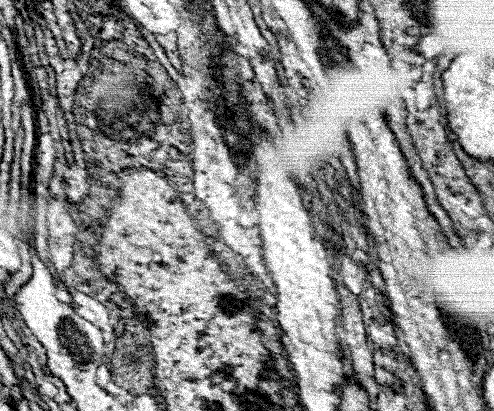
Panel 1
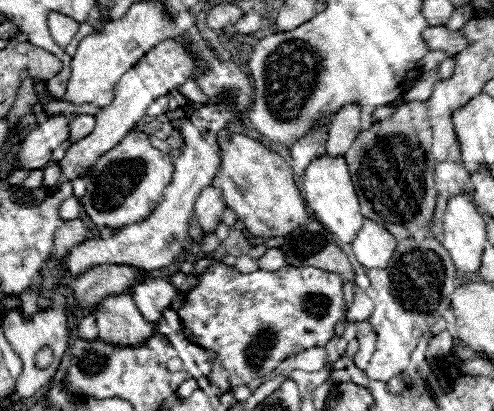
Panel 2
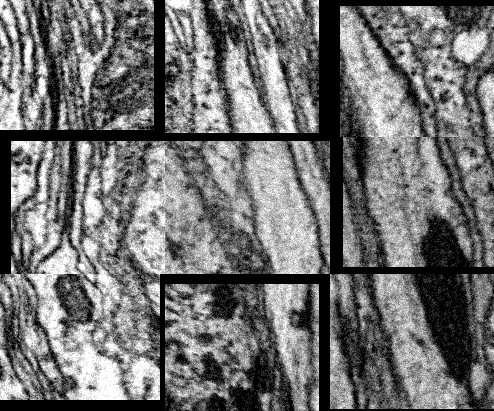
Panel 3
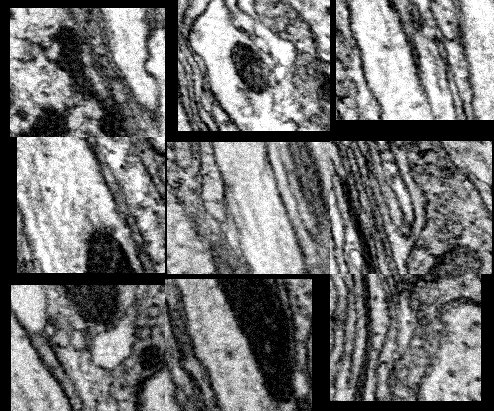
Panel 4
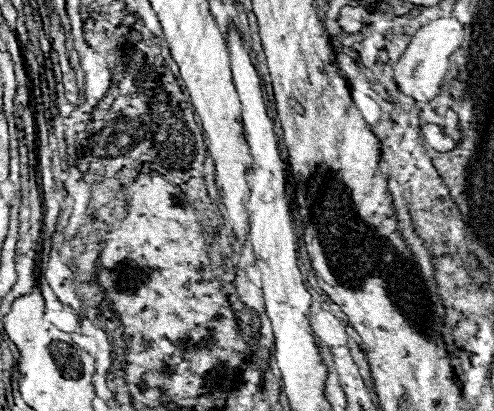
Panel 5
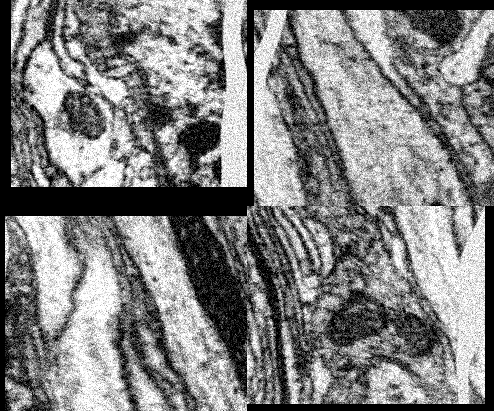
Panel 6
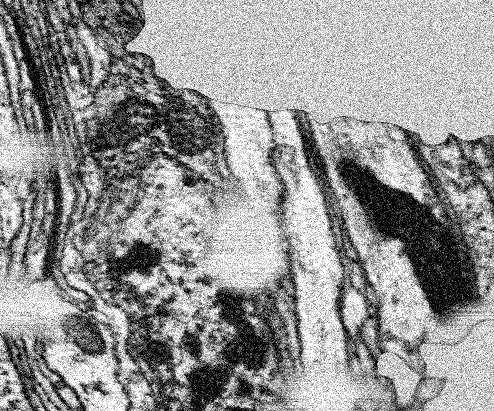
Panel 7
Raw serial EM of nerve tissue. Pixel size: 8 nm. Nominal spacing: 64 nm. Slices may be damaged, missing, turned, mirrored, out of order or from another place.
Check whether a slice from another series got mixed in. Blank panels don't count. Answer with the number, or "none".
2

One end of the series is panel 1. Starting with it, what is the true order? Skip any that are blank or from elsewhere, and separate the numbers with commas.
1, 3, 4, 6, 7, 5

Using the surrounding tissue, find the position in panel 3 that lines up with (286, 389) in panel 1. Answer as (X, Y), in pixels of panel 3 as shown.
(274, 397)

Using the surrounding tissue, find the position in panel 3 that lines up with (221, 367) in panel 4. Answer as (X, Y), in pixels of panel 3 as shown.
(401, 344)

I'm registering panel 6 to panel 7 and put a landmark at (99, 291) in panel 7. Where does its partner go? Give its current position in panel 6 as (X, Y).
(102, 63)

